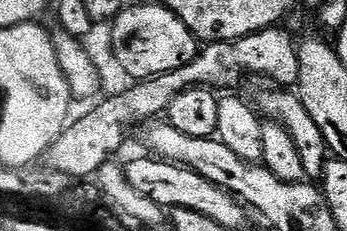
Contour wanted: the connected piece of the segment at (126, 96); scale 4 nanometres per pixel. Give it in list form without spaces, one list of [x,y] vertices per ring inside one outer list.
[[[284,27],[263,29],[254,35],[246,35],[237,41],[214,41],[205,44],[197,52],[196,57],[186,67],[178,67],[178,71],[166,71],[166,75],[150,77],[147,81],[135,82],[133,89],[124,89],[113,97],[108,97],[97,109],[89,111],[85,117],[71,122],[62,135],[46,154],[47,168],[55,173],[64,173],[71,179],[99,174],[104,164],[111,162],[112,157],[124,145],[128,137],[128,129],[138,124],[156,119],[167,114],[170,103],[174,103],[174,95],[182,95],[195,85],[207,85],[217,91],[232,91],[236,84],[247,73],[256,77],[265,77],[268,83],[276,87],[292,87],[300,79],[300,55],[297,42],[292,42],[290,34]]]

